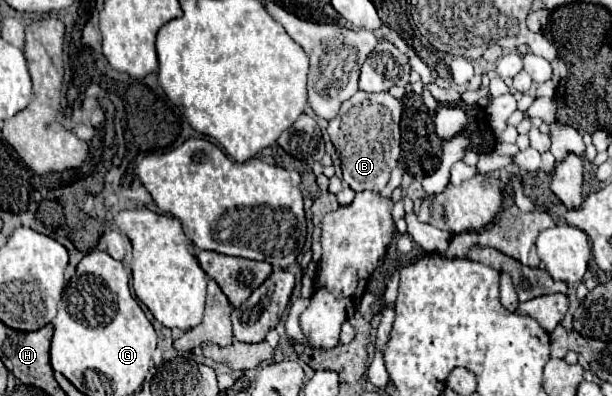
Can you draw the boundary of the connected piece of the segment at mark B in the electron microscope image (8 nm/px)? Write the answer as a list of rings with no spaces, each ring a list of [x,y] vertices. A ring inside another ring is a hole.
[[[358,90],[348,102],[342,104],[338,116],[330,120],[328,134],[342,162],[344,182],[354,192],[380,192],[386,186],[390,170],[400,158],[400,116],[402,104],[388,92],[368,94]]]

